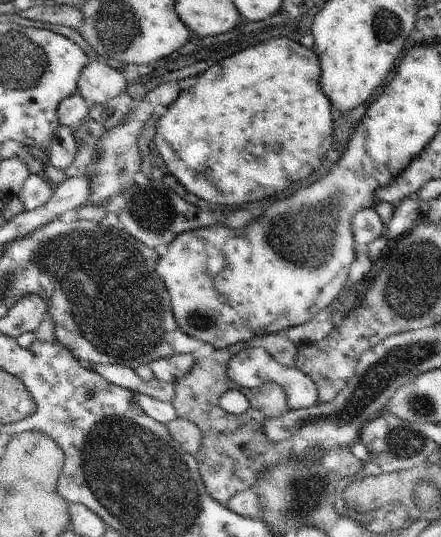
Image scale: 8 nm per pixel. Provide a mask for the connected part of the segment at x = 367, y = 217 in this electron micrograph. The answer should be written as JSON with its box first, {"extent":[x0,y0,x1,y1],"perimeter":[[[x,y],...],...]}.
{"extent":[352,208,386,251],"perimeter":[[[374,208],[362,209],[352,217],[354,251],[366,249],[369,243],[379,240],[386,233],[386,225]]]}

